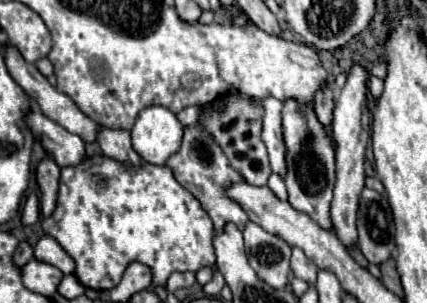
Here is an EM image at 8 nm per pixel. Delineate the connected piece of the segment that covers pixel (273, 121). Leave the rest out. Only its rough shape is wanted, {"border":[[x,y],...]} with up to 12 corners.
{"border":[[258,102],[266,108],[262,140],[272,170],[286,178],[282,102]]}

